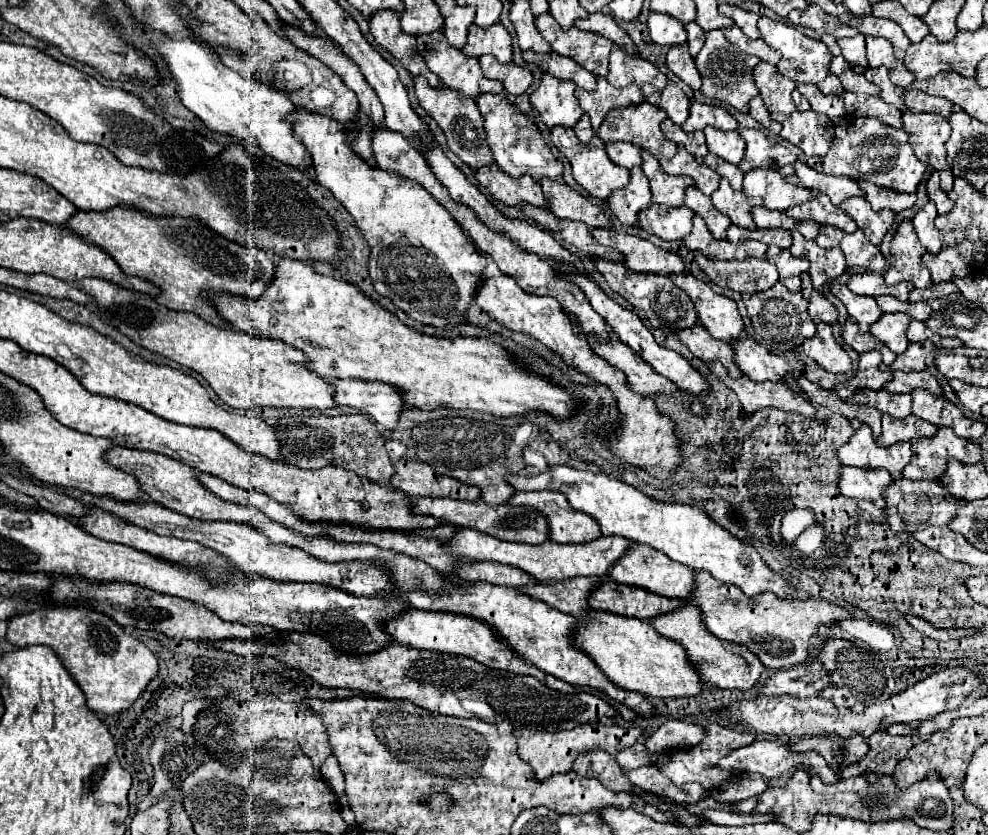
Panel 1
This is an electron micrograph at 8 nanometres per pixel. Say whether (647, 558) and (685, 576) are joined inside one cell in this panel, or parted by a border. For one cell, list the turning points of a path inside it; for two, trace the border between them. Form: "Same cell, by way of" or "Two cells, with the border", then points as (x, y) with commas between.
Same cell, by way of (666, 570)

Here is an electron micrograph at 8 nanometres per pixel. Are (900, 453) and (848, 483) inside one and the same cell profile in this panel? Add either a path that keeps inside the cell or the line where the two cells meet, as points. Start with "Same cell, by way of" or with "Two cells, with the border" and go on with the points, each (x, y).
Two cells, with the border (842, 465), (859, 468), (882, 468), (889, 472), (889, 474), (892, 476), (892, 479)

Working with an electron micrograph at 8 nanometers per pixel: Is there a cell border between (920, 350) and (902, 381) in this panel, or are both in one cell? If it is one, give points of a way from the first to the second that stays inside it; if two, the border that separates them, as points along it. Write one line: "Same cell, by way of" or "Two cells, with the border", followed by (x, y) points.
Two cells, with the border (892, 371), (920, 372), (925, 370)

